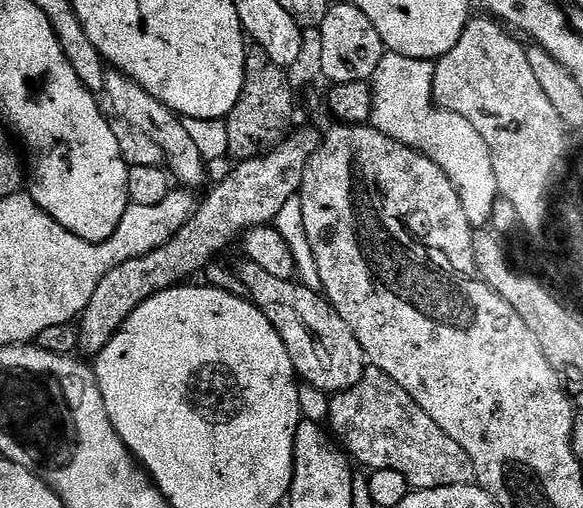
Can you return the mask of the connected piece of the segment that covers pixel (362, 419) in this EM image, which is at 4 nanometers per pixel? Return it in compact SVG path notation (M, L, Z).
M366 368L354 386L328 398L328 407L327 425L332 436L358 466L366 465L369 471L399 471L414 490L468 485L474 480L473 464L467 451L447 436L443 427L439 427L391 375Z

